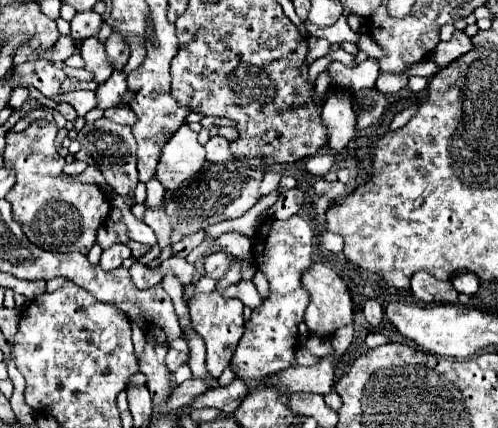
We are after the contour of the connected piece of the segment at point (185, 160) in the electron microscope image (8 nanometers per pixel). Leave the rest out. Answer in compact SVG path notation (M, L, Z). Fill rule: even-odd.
M182 125L164 145L156 165L156 177L168 191L176 191L188 183L204 167L204 145L196 137L188 125Z

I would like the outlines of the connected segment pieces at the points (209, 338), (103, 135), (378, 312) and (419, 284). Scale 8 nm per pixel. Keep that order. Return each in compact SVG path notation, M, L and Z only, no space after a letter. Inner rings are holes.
M234 259L230 271L226 273L224 279L218 281L216 289L212 293L196 293L190 301L190 317L192 317L192 327L196 329L196 333L204 339L206 343L206 369L208 373L218 379L222 375L222 371L230 365L230 359L238 347L240 337L244 335L244 317L242 317L242 303L236 299L224 299L220 295L222 289L226 289L228 285L234 285L240 281L240 259Z
M98 119L92 125L86 125L78 133L80 151L74 155L76 161L84 161L86 165L94 165L106 179L106 183L124 199L128 207L132 207L132 195L138 183L138 171L136 171L136 141L132 137L130 127L118 125L110 119Z
M366 299L366 303L364 303L364 315L366 315L366 321L372 327L376 327L382 321L382 317L384 317L384 309L382 309L382 305L376 299Z
M418 271L412 275L412 293L424 303L456 303L458 291L452 281L440 281L428 271Z

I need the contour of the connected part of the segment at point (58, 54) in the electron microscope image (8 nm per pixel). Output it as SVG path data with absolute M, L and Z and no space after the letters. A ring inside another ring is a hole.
M62 35L60 41L58 41L50 51L38 50L40 58L45 58L52 62L64 61L64 59L68 59L72 53L74 53L74 41L72 41L70 35L68 35L68 37Z

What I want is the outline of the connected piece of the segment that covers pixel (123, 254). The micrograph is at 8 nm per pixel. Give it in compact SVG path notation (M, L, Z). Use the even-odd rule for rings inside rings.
M122 243L112 245L112 247L108 247L108 249L104 249L104 251L102 251L100 267L102 267L104 271L112 271L112 269L120 267L120 265L122 265L122 261L124 261L124 259L128 259L128 257L132 257L132 253L130 253L130 249L128 249L126 245L122 245Z

